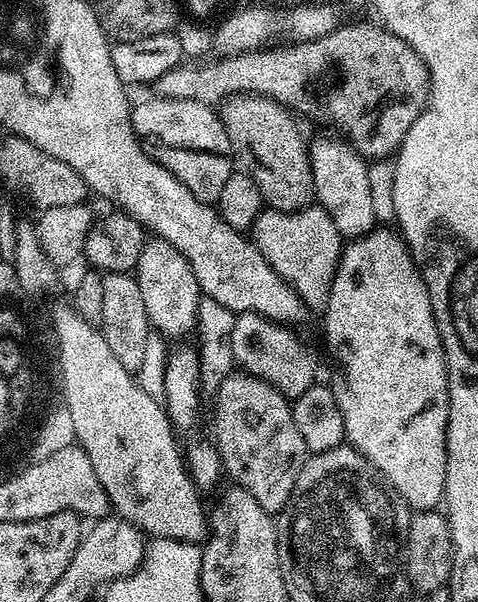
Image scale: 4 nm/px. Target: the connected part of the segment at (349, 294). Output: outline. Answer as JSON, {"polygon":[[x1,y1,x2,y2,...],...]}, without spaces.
{"polygon":[[381,225,365,235,350,238,344,244,341,260,335,273,335,281,331,285,331,297,323,309,325,315,325,347,333,358,333,380,331,386,335,393,335,401,339,401,339,409,343,413,345,438,348,446,354,447,382,479,393,488,396,494,402,495,410,508,417,511,434,510,445,498,445,482,447,481,447,433,449,432,449,368,445,365,445,350,439,337,437,322,431,309,431,297,427,293,427,285,423,281,421,271,409,252,409,246,396,230]]}

